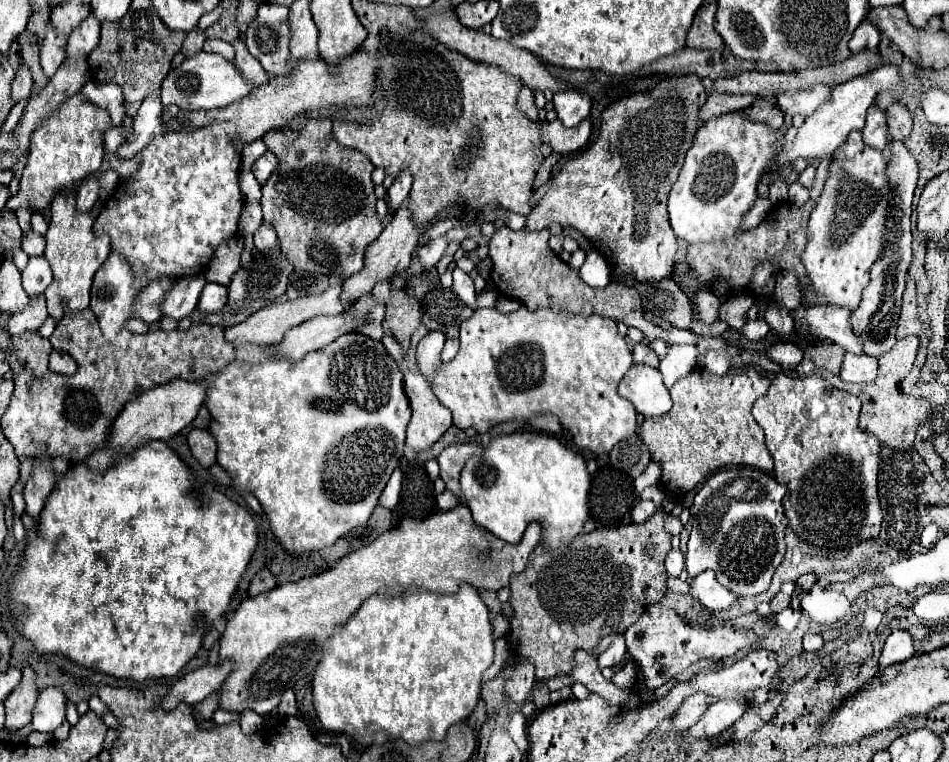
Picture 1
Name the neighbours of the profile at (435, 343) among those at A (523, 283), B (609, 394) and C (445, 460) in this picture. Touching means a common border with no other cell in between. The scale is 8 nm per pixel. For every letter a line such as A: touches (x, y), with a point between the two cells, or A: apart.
A: apart
B: touches (435, 371)
C: apart

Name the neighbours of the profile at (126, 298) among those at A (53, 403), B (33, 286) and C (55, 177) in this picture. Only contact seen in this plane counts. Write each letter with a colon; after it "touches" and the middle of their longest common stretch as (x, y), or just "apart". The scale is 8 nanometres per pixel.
A: touches (100, 328)
B: apart
C: apart

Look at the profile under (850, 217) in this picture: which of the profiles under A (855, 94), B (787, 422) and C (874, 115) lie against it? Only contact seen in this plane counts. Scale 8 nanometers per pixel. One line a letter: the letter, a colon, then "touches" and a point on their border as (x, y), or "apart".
A: touches (843, 141)
B: apart
C: touches (867, 145)

